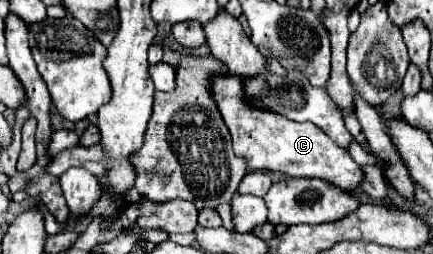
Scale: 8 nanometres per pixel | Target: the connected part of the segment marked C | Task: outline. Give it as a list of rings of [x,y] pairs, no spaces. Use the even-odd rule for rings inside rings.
[[[218,73],[210,79],[210,93],[214,93],[214,103],[226,121],[226,127],[232,135],[234,153],[246,161],[250,169],[266,169],[278,171],[290,177],[318,177],[330,181],[342,191],[352,191],[362,181],[362,169],[350,153],[340,149],[318,129],[314,123],[296,123],[278,115],[270,109],[262,109],[252,105],[244,97],[244,79],[230,73]]]

